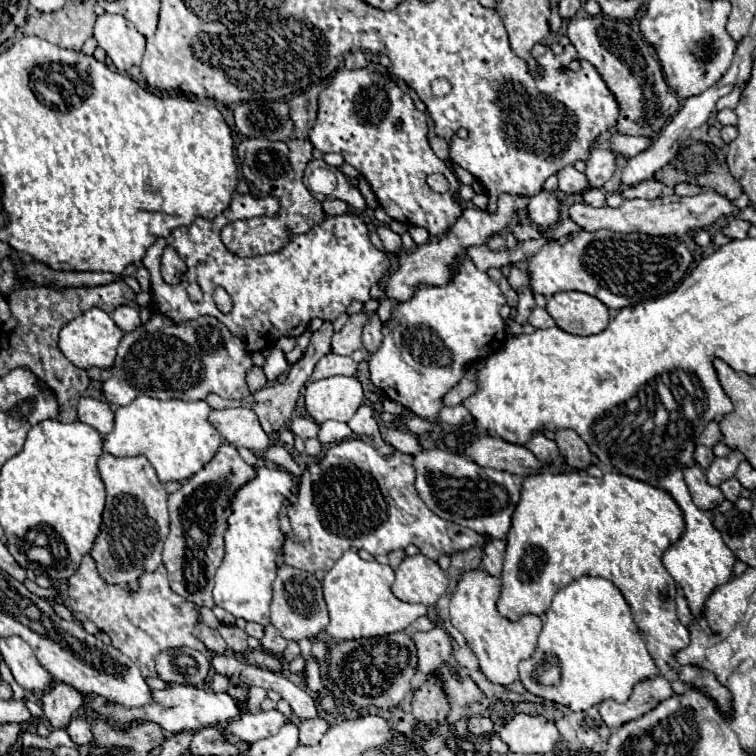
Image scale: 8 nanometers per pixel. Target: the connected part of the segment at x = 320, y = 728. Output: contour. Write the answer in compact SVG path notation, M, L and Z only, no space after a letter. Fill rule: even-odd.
M313 718L313 720L301 720L299 722L299 744L303 746L315 746L323 734L327 732L327 722L323 718Z

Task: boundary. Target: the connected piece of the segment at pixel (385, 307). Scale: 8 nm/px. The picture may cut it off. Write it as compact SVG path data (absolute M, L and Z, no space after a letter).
M385 294L379 298L379 308L377 308L377 314L379 314L379 318L381 318L383 322L385 322L385 320L389 320L393 306L395 306L395 302L393 302L391 298L387 298Z

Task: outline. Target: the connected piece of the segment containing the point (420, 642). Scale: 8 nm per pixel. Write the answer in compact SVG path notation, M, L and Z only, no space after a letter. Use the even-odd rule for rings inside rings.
M433 628L429 632L415 632L411 634L411 640L417 646L417 670L423 674L431 674L439 668L439 664L447 662L451 654L451 640L449 634L443 628Z

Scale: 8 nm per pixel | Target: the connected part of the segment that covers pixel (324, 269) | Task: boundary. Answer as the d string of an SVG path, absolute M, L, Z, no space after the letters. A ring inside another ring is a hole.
M233 192L229 208L213 218L197 218L191 226L175 228L167 238L157 238L143 256L143 266L151 274L151 310L171 318L175 324L197 320L199 316L215 316L221 320L233 336L237 336L249 354L271 348L279 332L281 336L301 336L309 320L327 318L335 320L347 310L353 300L367 302L371 298L371 286L377 284L389 272L387 254L373 248L369 242L369 230L357 214L329 216L307 234L291 234L289 242L273 254L241 258L227 250L221 240L223 226L235 220L249 220L259 216L277 216L279 204L273 196L255 198L251 194ZM165 246L173 246L187 264L187 274L175 286L161 278L161 254ZM197 282L203 290L201 302L191 302L187 296L187 284ZM223 286L233 298L233 310L221 314L213 302L213 288Z

